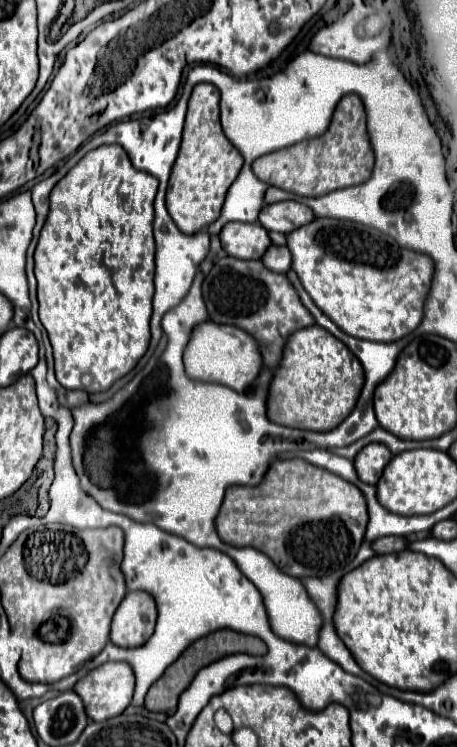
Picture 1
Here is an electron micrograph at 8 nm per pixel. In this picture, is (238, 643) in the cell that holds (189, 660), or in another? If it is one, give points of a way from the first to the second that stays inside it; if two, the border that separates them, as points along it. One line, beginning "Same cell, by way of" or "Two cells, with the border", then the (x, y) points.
Same cell, by way of (213, 649)

